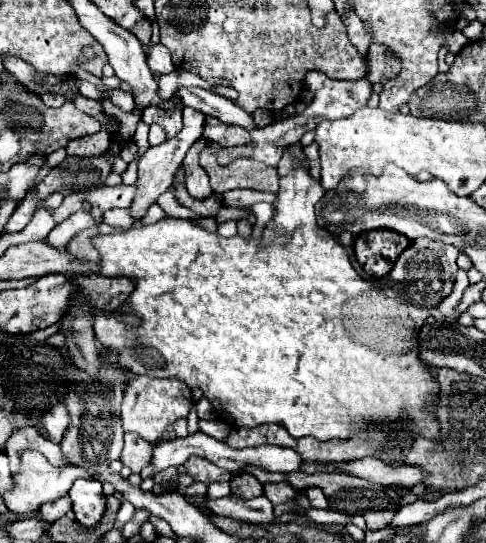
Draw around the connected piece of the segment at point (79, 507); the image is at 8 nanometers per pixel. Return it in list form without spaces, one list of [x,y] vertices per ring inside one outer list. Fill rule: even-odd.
[[[76,479],[72,489],[68,491],[68,497],[72,501],[72,511],[76,519],[92,527],[100,521],[104,507],[106,507],[106,497],[102,493],[102,483],[96,479]]]

